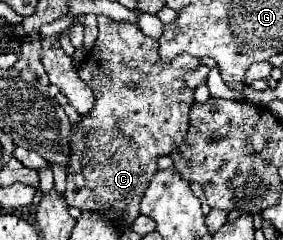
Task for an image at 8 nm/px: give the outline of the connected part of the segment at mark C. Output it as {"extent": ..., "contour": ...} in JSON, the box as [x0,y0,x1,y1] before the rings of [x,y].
{"extent":[65,16,199,224],"contour":[[[107,16],[99,18],[99,36],[95,48],[87,54],[83,66],[79,68],[79,76],[87,82],[93,90],[97,102],[95,108],[81,118],[77,126],[73,126],[73,140],[71,140],[71,162],[67,168],[67,190],[65,198],[69,206],[93,208],[95,212],[125,212],[125,224],[133,224],[139,216],[139,202],[141,196],[157,170],[157,158],[169,154],[177,144],[181,144],[187,122],[189,122],[189,108],[193,106],[193,90],[187,88],[183,76],[189,70],[199,66],[199,58],[193,56],[177,56],[173,64],[161,64],[159,60],[159,46],[153,38],[145,36],[135,24],[117,24]]]}

